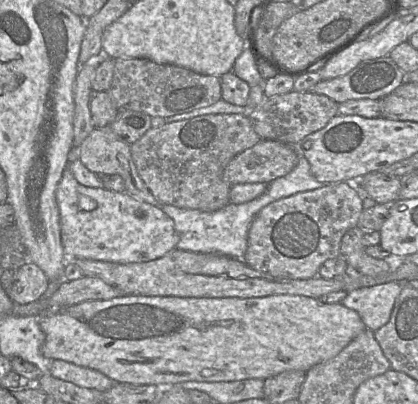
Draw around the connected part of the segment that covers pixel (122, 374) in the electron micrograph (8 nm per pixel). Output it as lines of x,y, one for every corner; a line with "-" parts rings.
122,295
109,300
91,300
52,310
38,316
39,325
45,334
42,353
54,360
64,360
78,366
97,370
116,383
133,385
173,386
187,381
222,382
245,379
266,379
285,371
301,370
307,372
311,367
329,360
339,354
356,336
366,329
359,314
341,303
326,303
319,299
303,295
270,295
264,297
175,297

